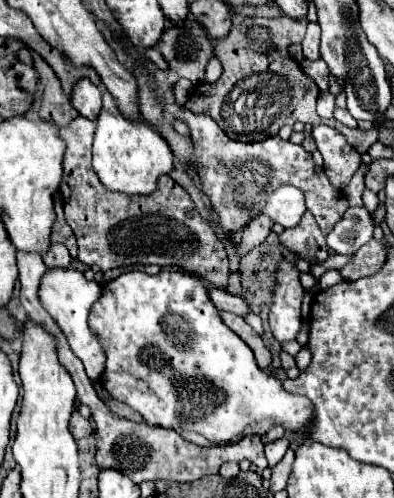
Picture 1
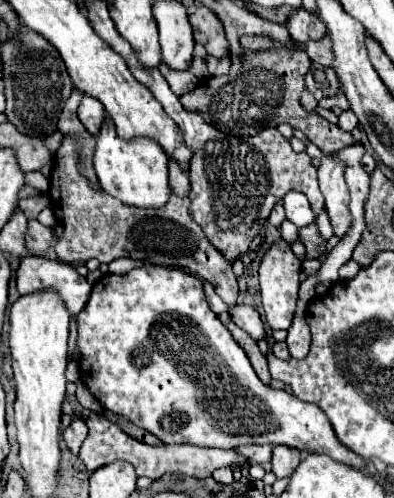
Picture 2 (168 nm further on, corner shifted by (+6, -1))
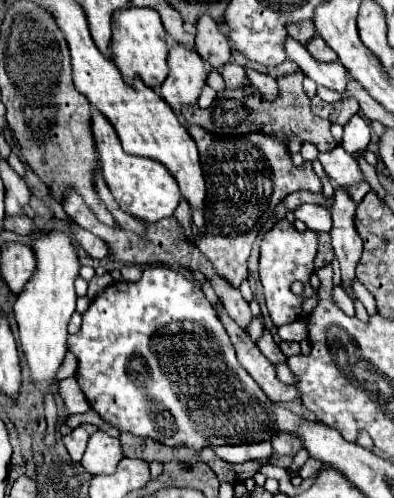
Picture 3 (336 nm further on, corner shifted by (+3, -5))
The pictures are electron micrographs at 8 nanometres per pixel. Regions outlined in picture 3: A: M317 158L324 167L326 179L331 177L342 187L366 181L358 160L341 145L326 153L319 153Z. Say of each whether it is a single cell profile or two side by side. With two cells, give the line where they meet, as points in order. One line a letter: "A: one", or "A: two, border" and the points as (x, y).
A: one

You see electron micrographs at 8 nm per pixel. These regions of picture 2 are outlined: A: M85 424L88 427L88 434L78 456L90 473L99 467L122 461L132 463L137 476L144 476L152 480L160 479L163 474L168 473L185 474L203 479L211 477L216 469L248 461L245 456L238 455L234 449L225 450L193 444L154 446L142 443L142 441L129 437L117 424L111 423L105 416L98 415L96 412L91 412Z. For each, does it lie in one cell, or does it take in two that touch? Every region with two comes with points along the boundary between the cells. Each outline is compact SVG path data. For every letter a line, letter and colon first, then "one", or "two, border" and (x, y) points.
A: one

